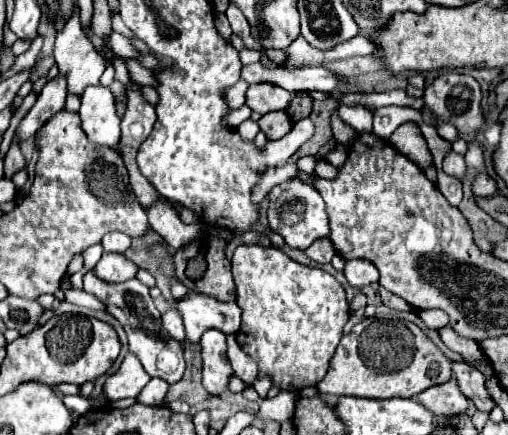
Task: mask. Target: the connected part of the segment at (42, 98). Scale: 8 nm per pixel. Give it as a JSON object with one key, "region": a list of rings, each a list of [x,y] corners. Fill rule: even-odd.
{"region":[[[57,76],[55,80],[49,80],[43,86],[43,90],[41,90],[37,102],[33,104],[33,108],[21,120],[21,124],[19,124],[19,138],[25,140],[25,138],[33,136],[45,124],[45,120],[49,120],[59,110],[63,110],[65,96],[67,96],[67,90],[65,90],[63,76]]]}

